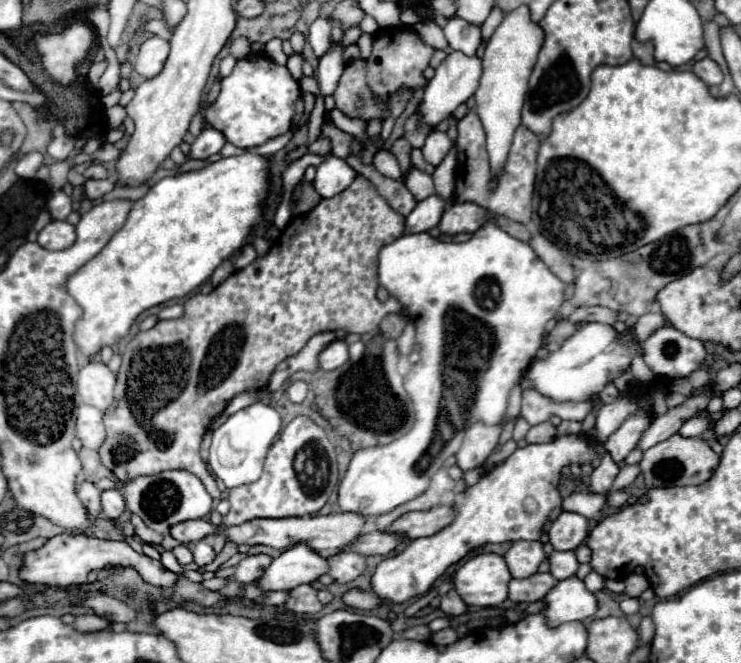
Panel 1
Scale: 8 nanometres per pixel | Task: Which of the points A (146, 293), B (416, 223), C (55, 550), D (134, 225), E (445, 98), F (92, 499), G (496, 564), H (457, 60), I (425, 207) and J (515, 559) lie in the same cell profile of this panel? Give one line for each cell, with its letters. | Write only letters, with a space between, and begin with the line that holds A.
A D
B I
C
E H
F
G
J

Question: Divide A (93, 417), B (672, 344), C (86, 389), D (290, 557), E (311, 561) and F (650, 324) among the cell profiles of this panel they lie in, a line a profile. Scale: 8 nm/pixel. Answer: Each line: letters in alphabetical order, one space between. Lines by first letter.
A
B
C
D E
F

